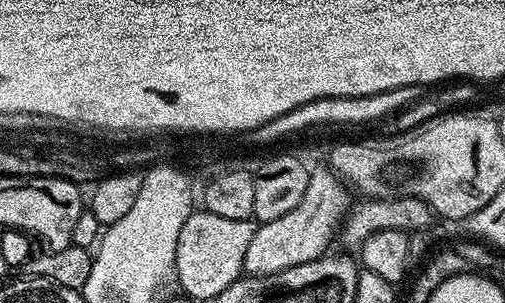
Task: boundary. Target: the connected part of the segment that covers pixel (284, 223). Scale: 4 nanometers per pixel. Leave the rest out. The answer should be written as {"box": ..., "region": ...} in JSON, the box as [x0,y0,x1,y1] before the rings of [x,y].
{"box":[245,169,351,275],"region":[[[314,169],[310,173],[307,192],[303,192],[303,200],[299,200],[299,204],[295,204],[291,212],[279,216],[279,220],[262,222],[254,229],[253,239],[245,257],[246,275],[278,274],[295,264],[307,264],[322,257],[328,251],[325,249],[335,242],[351,209],[351,190],[332,169],[324,169]]]}

